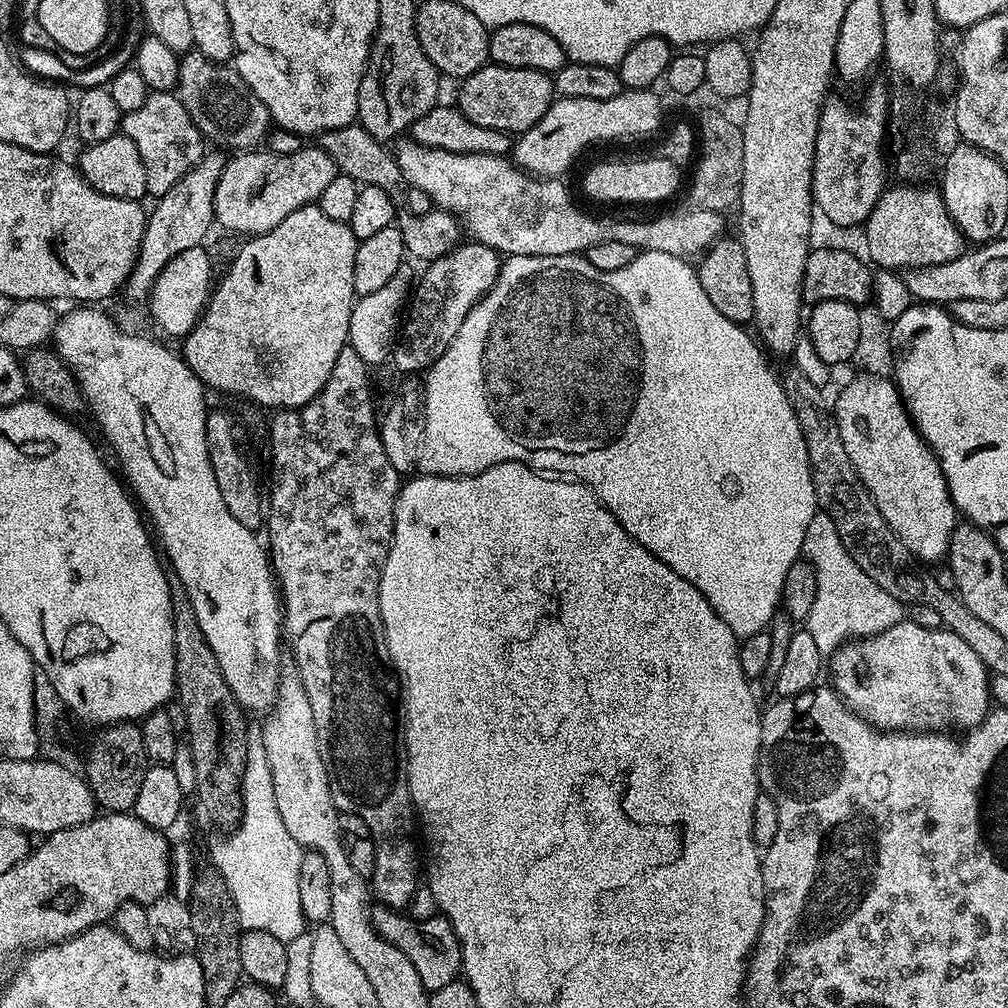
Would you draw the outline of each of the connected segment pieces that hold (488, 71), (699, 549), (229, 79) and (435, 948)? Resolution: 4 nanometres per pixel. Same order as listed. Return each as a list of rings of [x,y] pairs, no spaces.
[[[487,63],[474,74],[470,74],[459,85],[460,113],[478,126],[490,126],[490,130],[519,134],[530,130],[546,114],[552,105],[554,89],[552,76],[538,70],[514,70],[510,66]]]
[[[640,252],[634,258],[634,262],[630,262],[630,266],[622,266],[622,270],[610,270],[609,272],[594,270],[594,266],[590,266],[590,262],[580,254],[575,256],[509,256],[500,265],[500,273],[495,286],[479,300],[474,306],[474,310],[470,310],[470,314],[466,316],[466,322],[462,322],[462,330],[458,330],[458,334],[452,345],[446,350],[446,354],[442,354],[442,358],[435,360],[423,377],[423,380],[425,379],[424,384],[422,383],[425,404],[423,471],[433,476],[474,476],[476,473],[486,470],[490,466],[498,466],[502,462],[522,462],[545,474],[563,474],[565,477],[575,478],[579,483],[591,488],[592,493],[600,499],[600,503],[610,510],[610,514],[614,514],[614,518],[618,518],[618,522],[624,527],[626,534],[630,534],[641,546],[650,550],[650,554],[654,554],[654,558],[666,562],[666,566],[670,566],[670,570],[674,570],[674,574],[686,578],[686,582],[690,582],[690,586],[697,588],[708,599],[712,609],[720,615],[722,622],[726,622],[726,626],[730,626],[730,630],[737,638],[753,636],[765,631],[781,607],[786,574],[790,570],[790,566],[794,566],[794,562],[801,559],[807,527],[810,526],[810,520],[818,511],[818,505],[812,477],[812,464],[808,457],[802,426],[795,417],[794,406],[787,397],[781,377],[768,365],[769,357],[766,355],[765,349],[757,343],[751,331],[747,332],[748,330],[747,327],[736,324],[730,318],[725,318],[714,307],[714,302],[710,302],[710,298],[706,298],[706,290],[702,290],[702,282],[696,276],[696,268],[687,260],[674,258],[674,254]]]
[[[193,50],[181,57],[176,93],[201,135],[211,143],[226,141],[233,151],[251,151],[257,149],[271,131],[269,111],[236,70],[226,64],[214,63],[200,52]]]
[[[376,902],[372,905],[372,921],[382,938],[396,944],[398,950],[402,950],[406,958],[414,962],[428,993],[442,990],[442,986],[450,986],[450,982],[461,975],[464,955],[460,949],[460,939],[456,937],[452,923],[442,914],[432,916],[429,920],[417,920],[411,915],[401,914],[397,909],[387,908],[385,904]]]

